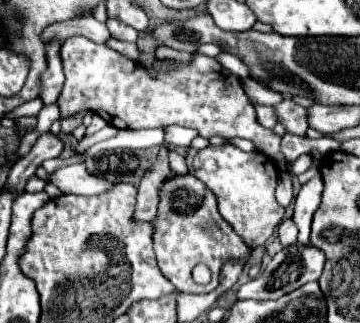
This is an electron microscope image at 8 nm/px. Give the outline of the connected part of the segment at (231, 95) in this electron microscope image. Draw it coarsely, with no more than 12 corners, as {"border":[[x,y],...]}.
{"border":[[83,36],[61,44],[61,118],[203,138],[281,138],[239,76],[195,52],[153,76]]}

